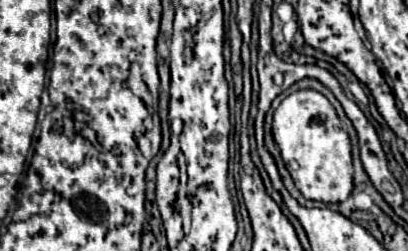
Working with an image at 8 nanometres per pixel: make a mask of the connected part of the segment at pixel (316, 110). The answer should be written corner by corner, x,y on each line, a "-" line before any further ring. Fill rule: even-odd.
297,90
293,94
289,94
279,108
275,110
273,116
273,138
281,150
283,162
295,182
295,186
299,188
299,192
307,198
307,200
315,200
315,202
325,202
325,204
335,204
335,202
345,202
353,190
353,162
351,162
351,146
349,146
349,136
347,132
341,128
341,120
335,112
335,108
331,106
331,102
315,92
315,90

